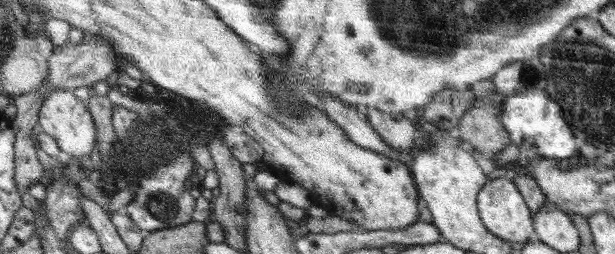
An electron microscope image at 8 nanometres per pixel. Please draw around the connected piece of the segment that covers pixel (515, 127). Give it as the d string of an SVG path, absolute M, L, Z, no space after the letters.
M532 89L524 91L509 97L504 98L504 104L501 108L500 114L501 123L504 124L505 129L509 132L510 140L518 147L530 150L533 155L539 155L546 158L568 158L576 152L576 143L574 142L573 129L569 127L566 122L562 107L546 92L544 89Z

